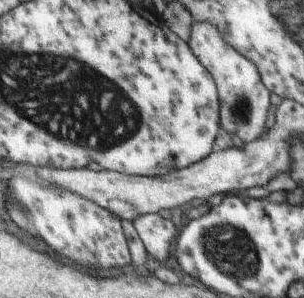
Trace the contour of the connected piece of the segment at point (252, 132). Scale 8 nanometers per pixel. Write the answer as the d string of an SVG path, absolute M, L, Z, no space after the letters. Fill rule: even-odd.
M194 20L191 38L188 42L195 52L199 52L199 60L211 68L211 76L219 80L219 96L223 96L220 104L220 128L222 133L233 134L244 143L259 139L267 126L269 118L269 91L263 82L258 67L249 59L228 45L218 28L207 21L197 23Z

